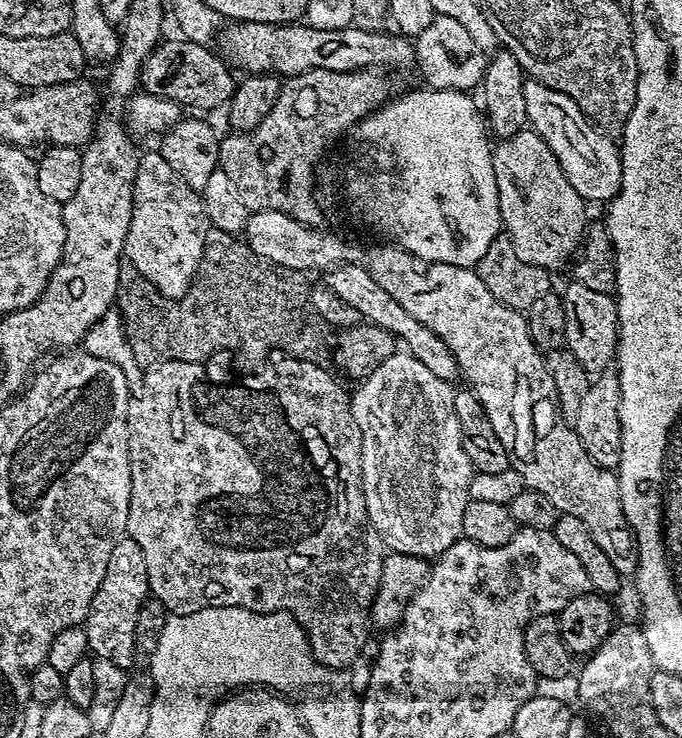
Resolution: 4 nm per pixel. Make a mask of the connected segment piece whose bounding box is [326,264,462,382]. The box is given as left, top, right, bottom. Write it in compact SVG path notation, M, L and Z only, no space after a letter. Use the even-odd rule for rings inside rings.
M342 264L339 268L332 269L327 273L326 284L334 290L334 294L342 298L342 302L346 302L346 306L354 306L354 310L358 310L358 314L367 323L377 324L379 328L396 337L397 341L404 343L405 340L408 343L408 355L418 358L418 362L422 362L422 366L426 366L430 374L438 374L438 378L449 382L455 381L456 375L461 375L460 363L450 350L450 346L446 346L446 342L442 342L442 338L438 338L434 330L418 322L414 314L410 314L402 307L402 302L390 298L390 294L386 294L386 290L382 290L382 286L378 286L378 282L374 282L374 278L370 278L370 274L362 266Z

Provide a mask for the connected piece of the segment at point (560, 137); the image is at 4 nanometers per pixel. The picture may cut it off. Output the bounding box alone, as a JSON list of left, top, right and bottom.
[523,79,623,204]

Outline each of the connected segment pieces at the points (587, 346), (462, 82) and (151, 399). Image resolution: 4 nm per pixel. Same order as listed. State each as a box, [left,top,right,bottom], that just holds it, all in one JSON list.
[[562,281,619,374],[415,16,489,92],[126,358,386,670]]

